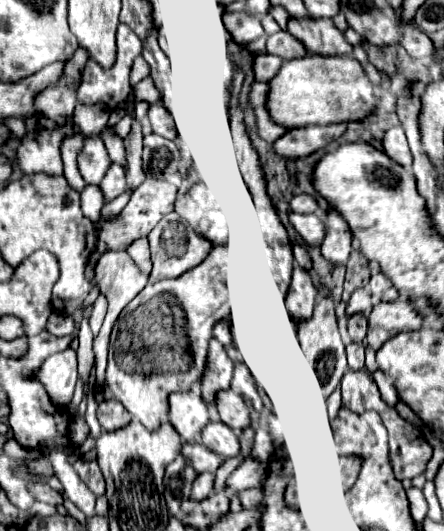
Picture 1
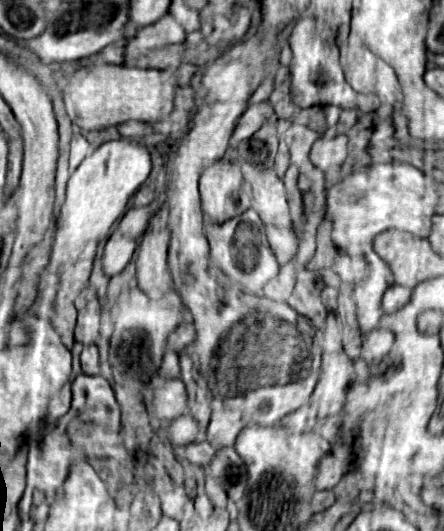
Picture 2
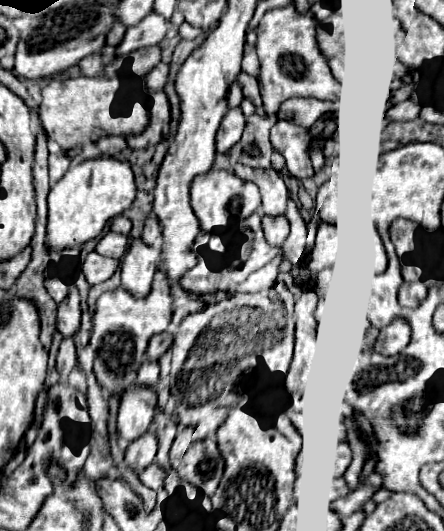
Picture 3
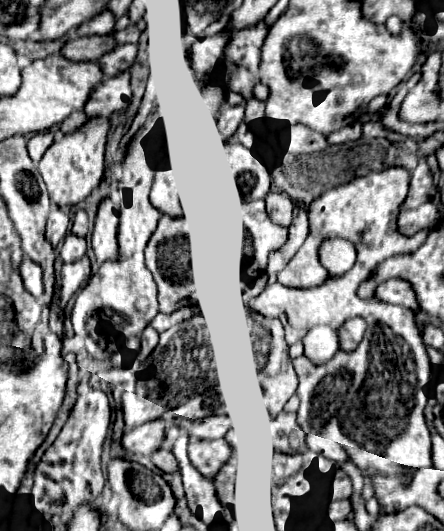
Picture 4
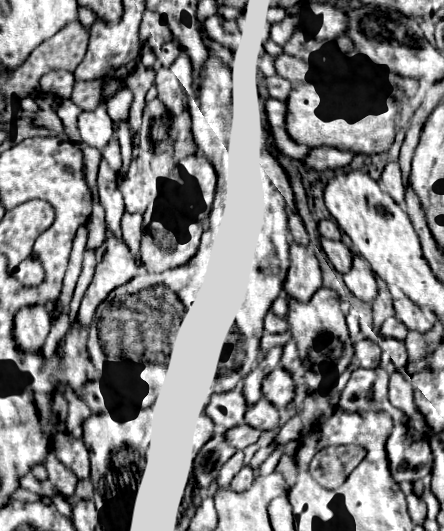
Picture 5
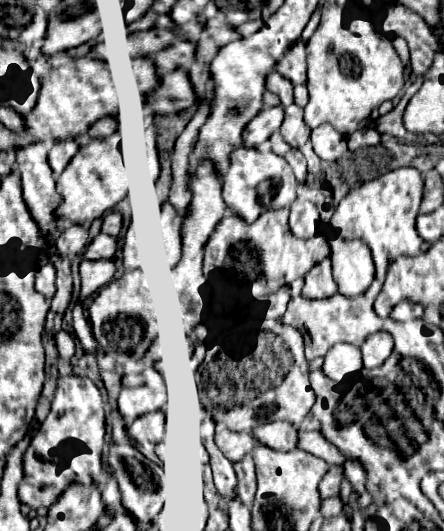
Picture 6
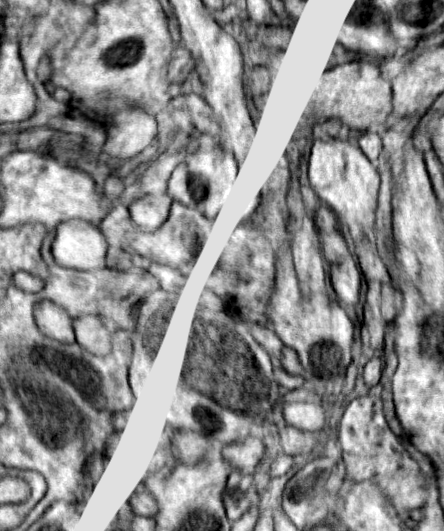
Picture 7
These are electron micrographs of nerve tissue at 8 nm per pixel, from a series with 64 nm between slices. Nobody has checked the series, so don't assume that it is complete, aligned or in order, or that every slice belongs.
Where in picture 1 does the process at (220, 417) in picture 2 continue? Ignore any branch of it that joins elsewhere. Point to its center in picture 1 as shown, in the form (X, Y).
(186, 413)

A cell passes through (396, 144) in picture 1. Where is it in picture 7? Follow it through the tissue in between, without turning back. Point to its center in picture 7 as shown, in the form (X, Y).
(371, 146)

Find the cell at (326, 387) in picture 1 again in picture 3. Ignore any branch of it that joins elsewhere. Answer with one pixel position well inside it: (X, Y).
(124, 323)

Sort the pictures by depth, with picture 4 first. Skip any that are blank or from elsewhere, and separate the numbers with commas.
4, 6, 7, 3, 2, 5, 1

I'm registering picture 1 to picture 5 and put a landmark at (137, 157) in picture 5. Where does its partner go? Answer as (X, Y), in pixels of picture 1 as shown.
(142, 181)

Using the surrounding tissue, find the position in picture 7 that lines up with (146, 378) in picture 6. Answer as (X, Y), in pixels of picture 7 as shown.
(305, 395)

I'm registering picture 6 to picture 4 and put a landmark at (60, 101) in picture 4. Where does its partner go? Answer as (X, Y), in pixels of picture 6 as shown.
(81, 105)

